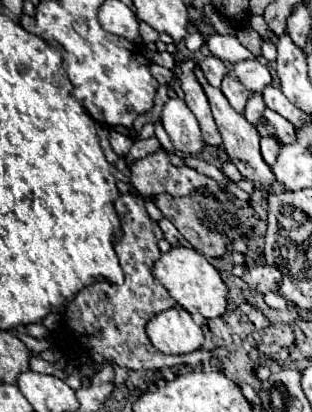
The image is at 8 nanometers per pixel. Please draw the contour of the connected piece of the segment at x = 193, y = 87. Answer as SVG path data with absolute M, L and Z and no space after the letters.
M187 59L181 63L181 89L185 93L183 99L199 121L199 127L203 131L203 141L207 145L221 145L221 135L219 135L215 119L211 115L207 95L205 95L203 87L199 87L199 81L195 79L195 67L197 67L197 63L193 59Z

